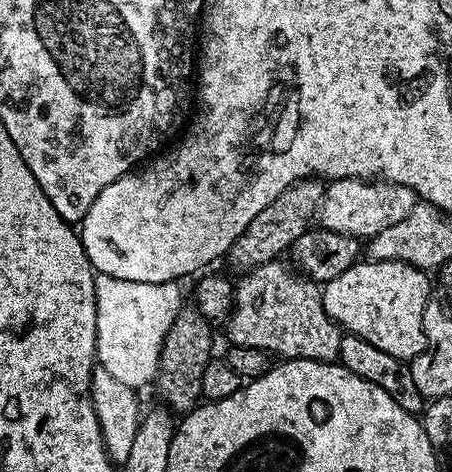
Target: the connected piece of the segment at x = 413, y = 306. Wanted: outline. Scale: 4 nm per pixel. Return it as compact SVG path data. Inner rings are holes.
M360 260L349 271L322 286L323 306L340 330L381 347L385 355L393 355L404 363L410 362L425 347L425 303L433 289L424 270L400 261Z

